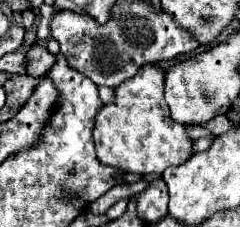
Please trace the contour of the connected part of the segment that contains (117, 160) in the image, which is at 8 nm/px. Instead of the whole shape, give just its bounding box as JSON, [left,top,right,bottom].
[92,65,194,175]

